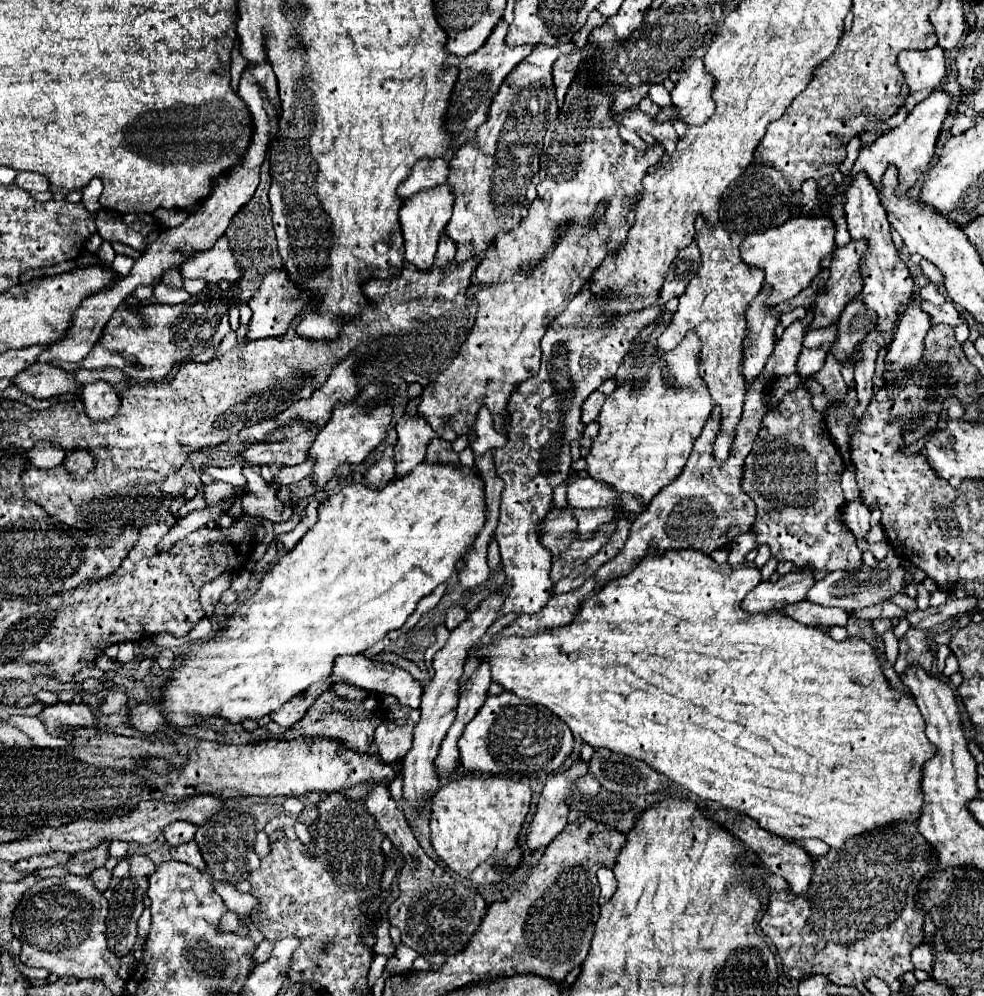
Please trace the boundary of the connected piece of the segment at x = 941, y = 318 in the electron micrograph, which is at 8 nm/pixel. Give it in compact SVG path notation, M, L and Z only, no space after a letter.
M947 300L943 306L937 306L937 304L931 304L931 302L923 302L921 304L921 308L925 310L925 312L929 312L929 316L931 316L931 326L937 326L937 324L949 324L949 326L959 326L959 324L963 324L965 320L963 320L963 316L955 310L955 306Z

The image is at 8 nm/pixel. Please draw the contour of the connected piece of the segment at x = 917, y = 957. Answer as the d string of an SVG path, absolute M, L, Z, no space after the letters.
M923 942L923 944L919 944L919 946L917 946L917 948L911 952L913 966L915 966L915 968L921 968L921 970L925 970L930 977L932 977L933 974L934 955L932 953L932 947L929 946L929 942Z

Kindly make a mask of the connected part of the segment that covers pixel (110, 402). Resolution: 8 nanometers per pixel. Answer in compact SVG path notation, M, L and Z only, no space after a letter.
M103 380L87 384L83 388L81 400L83 400L87 416L91 420L109 418L111 414L115 414L115 406L119 404L119 396L117 396L115 388L109 382L103 382Z

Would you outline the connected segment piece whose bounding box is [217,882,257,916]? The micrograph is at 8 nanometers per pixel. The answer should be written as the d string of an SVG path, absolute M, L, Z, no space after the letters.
M217 882L217 894L225 900L227 908L239 916L251 916L251 912L257 908L257 902L251 894L243 894L227 882Z

